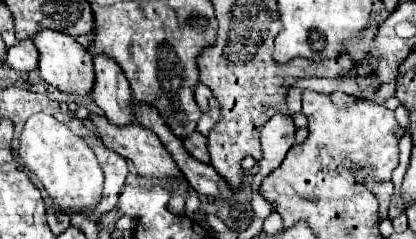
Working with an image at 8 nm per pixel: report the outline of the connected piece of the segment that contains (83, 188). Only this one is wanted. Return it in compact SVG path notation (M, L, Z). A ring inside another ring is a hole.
M34 114L28 118L20 136L18 156L20 162L38 176L46 192L54 198L56 206L68 210L86 210L100 200L104 172L96 162L94 152L80 136L76 136L68 126L58 122L54 116Z

